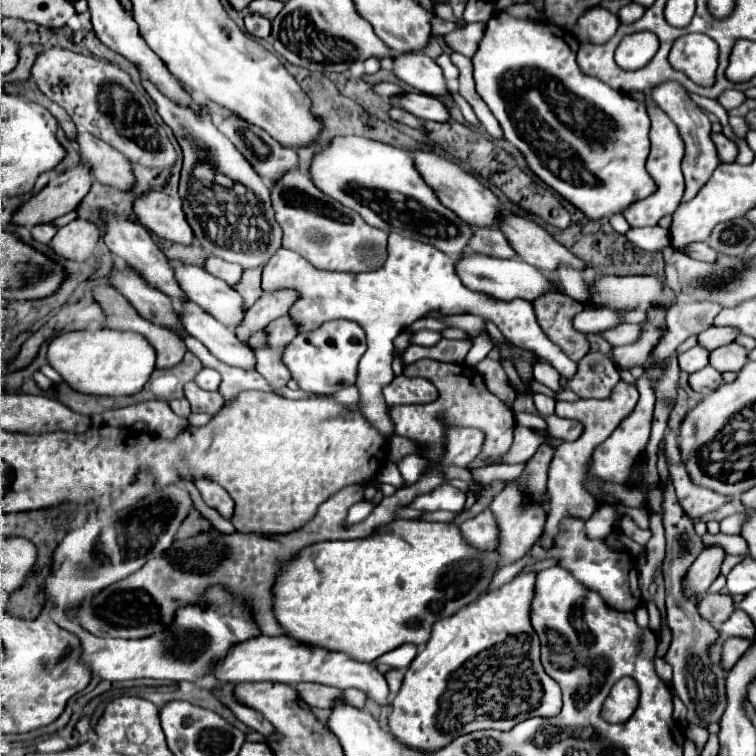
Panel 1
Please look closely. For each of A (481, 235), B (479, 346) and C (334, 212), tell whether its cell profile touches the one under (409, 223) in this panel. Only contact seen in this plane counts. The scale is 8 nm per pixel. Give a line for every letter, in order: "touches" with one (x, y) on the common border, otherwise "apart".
A: touches (469, 236)
B: apart
C: touches (345, 206)

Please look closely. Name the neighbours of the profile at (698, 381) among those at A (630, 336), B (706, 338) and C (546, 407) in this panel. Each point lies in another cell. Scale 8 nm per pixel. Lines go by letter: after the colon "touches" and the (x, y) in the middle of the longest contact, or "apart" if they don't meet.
A: apart
B: apart
C: apart

